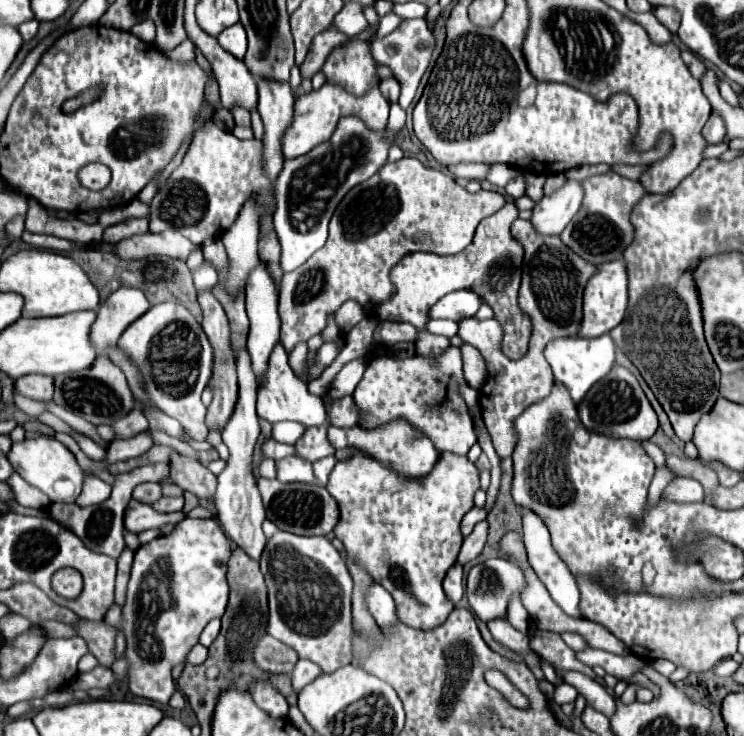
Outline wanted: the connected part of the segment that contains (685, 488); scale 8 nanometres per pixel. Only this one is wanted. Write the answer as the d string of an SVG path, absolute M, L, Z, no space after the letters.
M676 477L662 493L666 499L674 501L702 501L704 499L704 489L696 479L688 477Z

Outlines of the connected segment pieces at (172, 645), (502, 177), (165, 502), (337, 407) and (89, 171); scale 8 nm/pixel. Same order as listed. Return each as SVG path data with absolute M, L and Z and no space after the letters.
M184 519L176 525L174 533L166 535L166 537L156 537L154 541L142 545L136 549L134 553L134 565L132 565L132 577L130 577L130 583L128 583L128 593L126 593L126 603L122 607L122 633L126 637L126 659L128 659L128 685L130 685L130 691L138 697L146 697L150 701L156 701L158 705L167 705L169 703L172 693L174 693L174 679L172 679L172 667L182 663L186 665L186 657L190 653L190 649L198 643L200 639L200 633L202 629L212 621L212 619L218 619L224 615L226 611L226 605L228 605L228 583L226 583L226 561L232 553L232 547L230 547L230 541L228 537L224 535L224 531L220 529L220 523L214 521L214 519Z
M492 165L486 179L494 185L506 185L514 175L518 175L518 171L508 167L508 165Z
M162 497L160 501L156 501L152 507L156 511L162 511L162 513L170 513L170 511L182 511L184 506L184 497Z
M344 397L344 399L336 401L328 409L328 413L330 413L332 425L336 425L336 427L352 427L352 425L360 423L360 415L358 415L358 409L356 409L352 397Z
M90 163L84 169L80 169L78 173L80 185L90 189L90 191L100 191L104 187L108 187L110 183L110 169L102 163Z

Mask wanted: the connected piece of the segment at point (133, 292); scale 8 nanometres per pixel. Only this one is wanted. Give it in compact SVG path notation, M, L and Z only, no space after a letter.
M120 287L114 291L108 301L100 305L98 317L92 325L92 343L98 345L98 353L102 353L108 345L116 345L122 331L146 309L150 309L150 303L142 289Z

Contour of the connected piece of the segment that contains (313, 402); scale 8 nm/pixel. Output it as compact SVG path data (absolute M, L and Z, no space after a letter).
M276 345L276 353L272 353L272 361L268 361L268 385L258 393L258 417L274 423L280 421L298 421L304 425L320 425L324 417L324 401L318 395L312 395L294 371L288 365L288 355L282 345Z

